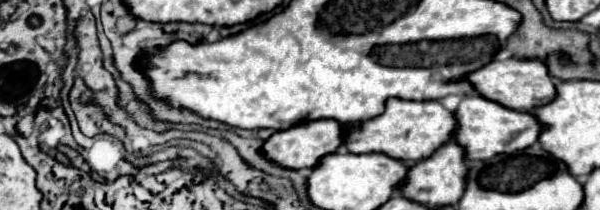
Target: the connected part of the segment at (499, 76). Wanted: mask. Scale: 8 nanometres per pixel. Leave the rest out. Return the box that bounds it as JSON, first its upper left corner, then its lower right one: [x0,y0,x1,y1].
[469,59,557,111]

